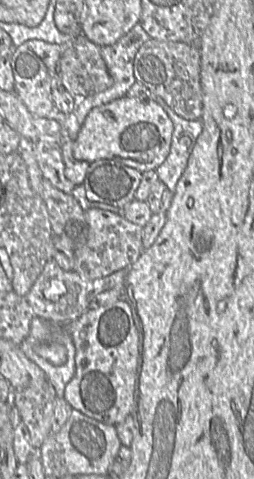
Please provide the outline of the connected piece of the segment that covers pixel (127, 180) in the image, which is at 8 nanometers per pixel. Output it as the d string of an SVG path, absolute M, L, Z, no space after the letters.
M97 160L90 163L81 186L88 201L121 208L135 200L142 174L115 160Z

